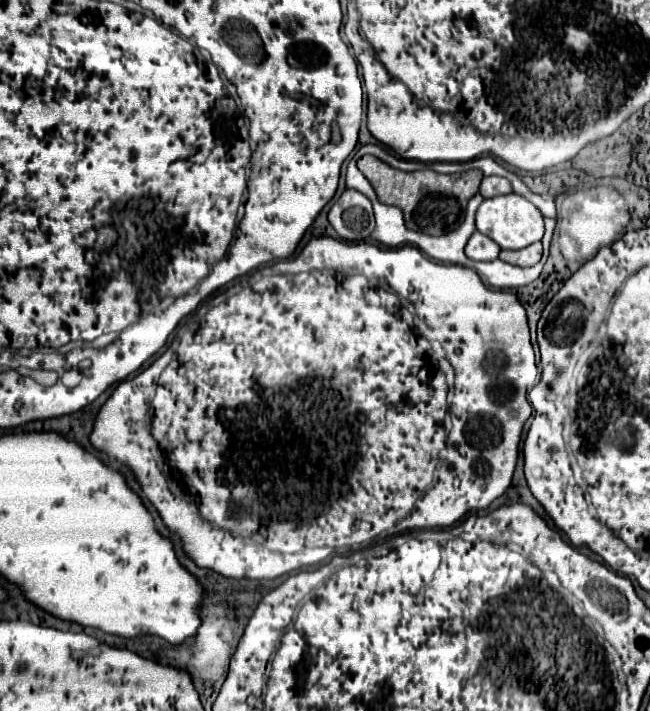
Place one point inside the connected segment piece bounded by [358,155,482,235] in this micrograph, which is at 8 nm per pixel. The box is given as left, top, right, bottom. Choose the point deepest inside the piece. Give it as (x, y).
(432, 203)

